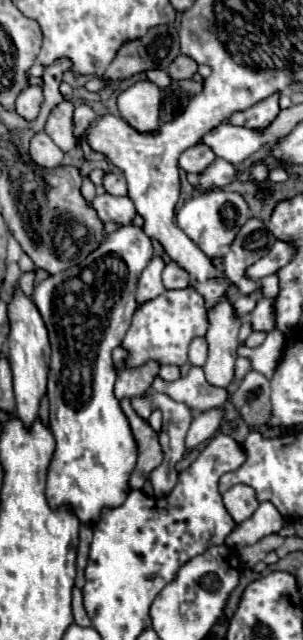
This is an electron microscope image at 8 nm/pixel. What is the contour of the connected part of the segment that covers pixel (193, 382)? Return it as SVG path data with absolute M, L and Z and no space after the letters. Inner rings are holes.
M190 368L188 374L184 378L178 378L176 382L164 382L164 380L156 378L152 388L162 390L170 398L188 404L196 412L220 408L228 400L228 390L210 386L204 378L202 368Z

